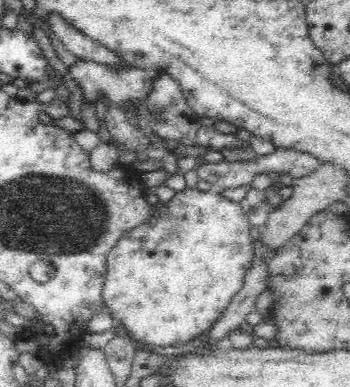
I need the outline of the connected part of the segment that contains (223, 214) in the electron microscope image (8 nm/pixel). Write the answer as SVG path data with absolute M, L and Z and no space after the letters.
M197 186L185 187L182 191L176 192L173 198L170 198L164 205L157 209L153 216L149 217L147 222L135 226L128 230L123 238L117 241L117 244L109 251L107 258L107 273L105 283L102 290L104 302L111 310L111 316L116 322L124 325L129 334L135 336L139 340L144 340L149 345L157 346L180 346L202 333L205 333L220 318L227 306L233 301L237 292L241 290L247 276L247 270L251 268L254 260L253 239L249 237L250 222L243 212L240 203L231 201L221 194L221 189L212 189L202 191Z

